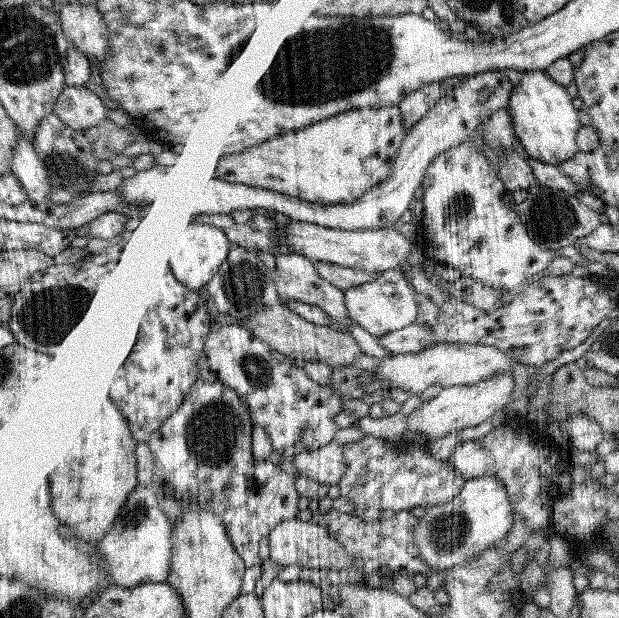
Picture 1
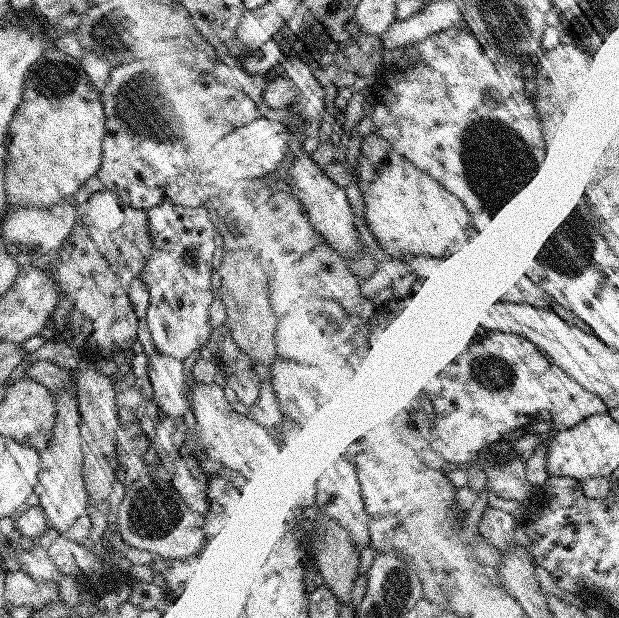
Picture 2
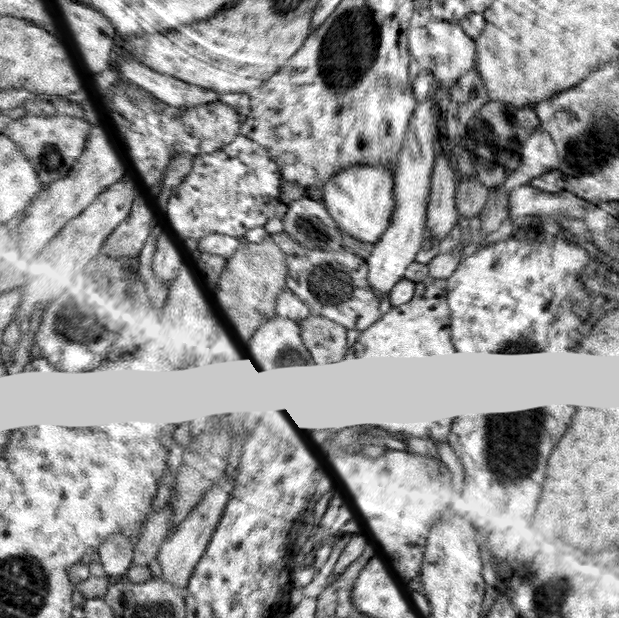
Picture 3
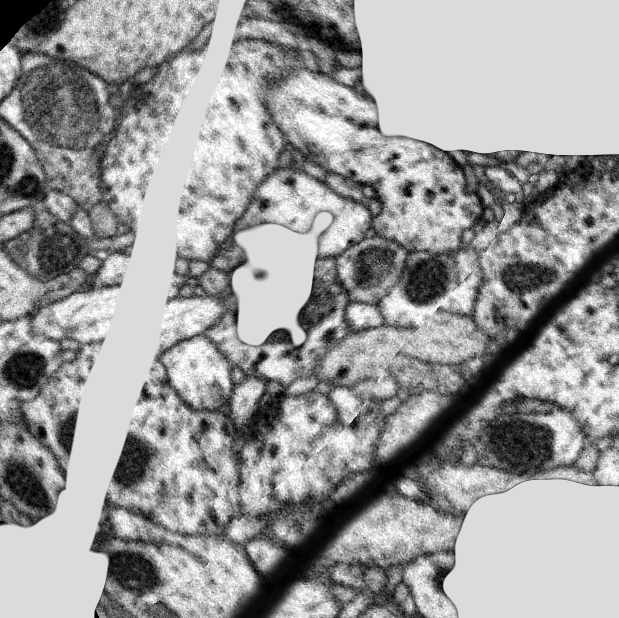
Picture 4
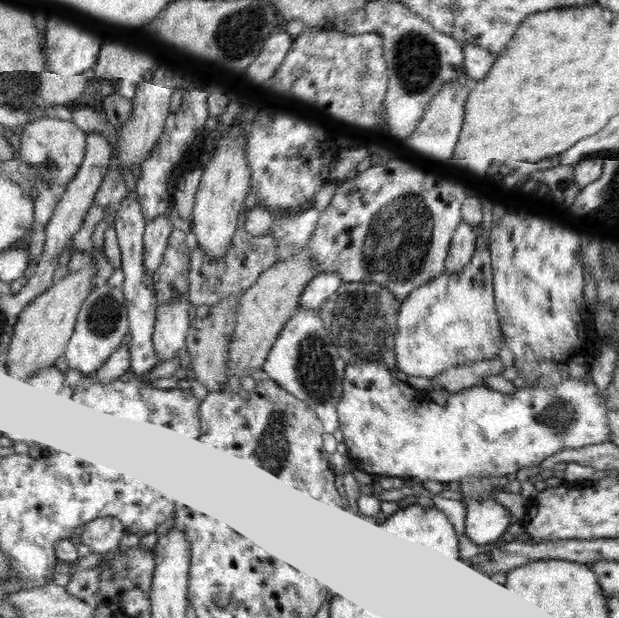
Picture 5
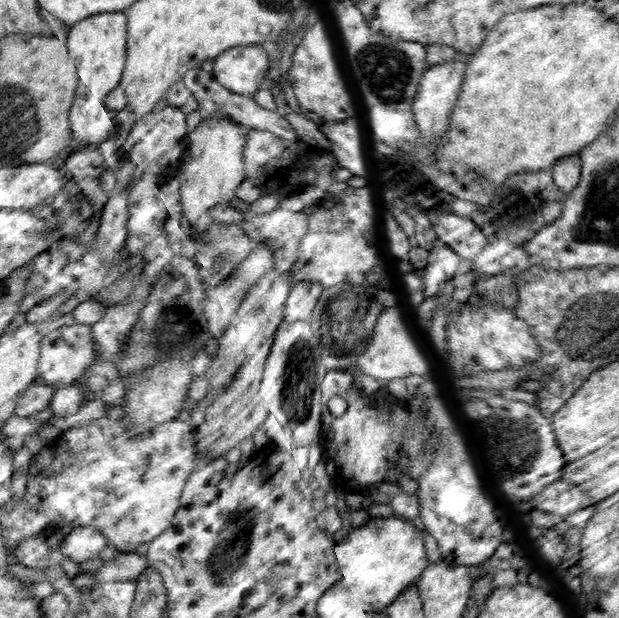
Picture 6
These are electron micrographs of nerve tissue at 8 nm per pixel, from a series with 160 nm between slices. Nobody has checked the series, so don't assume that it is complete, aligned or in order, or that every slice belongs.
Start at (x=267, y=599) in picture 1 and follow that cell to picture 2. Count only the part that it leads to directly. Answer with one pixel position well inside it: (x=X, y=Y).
(x=27, y=412)

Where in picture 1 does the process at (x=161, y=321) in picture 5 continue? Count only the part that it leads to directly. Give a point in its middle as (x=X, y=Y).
(x=327, y=461)

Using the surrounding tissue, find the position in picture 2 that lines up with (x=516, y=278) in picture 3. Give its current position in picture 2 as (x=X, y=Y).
(x=431, y=104)

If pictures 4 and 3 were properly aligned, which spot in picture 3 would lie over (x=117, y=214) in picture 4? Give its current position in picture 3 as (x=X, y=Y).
(x=490, y=250)

